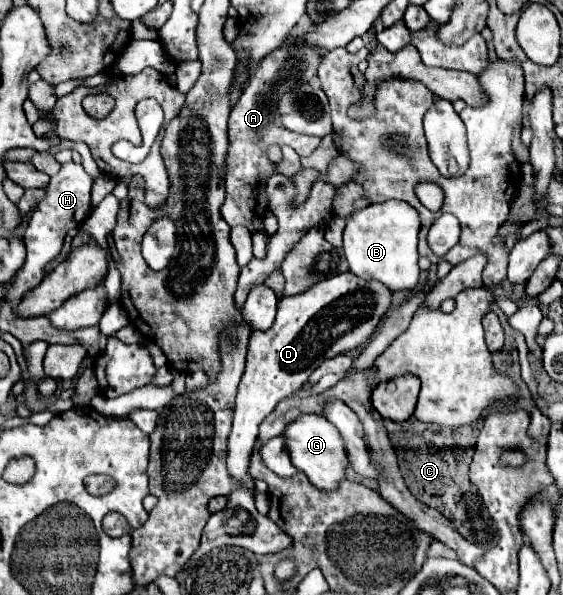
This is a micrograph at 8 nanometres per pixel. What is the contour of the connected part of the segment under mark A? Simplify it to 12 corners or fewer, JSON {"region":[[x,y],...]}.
{"region":[[301,40],[267,54],[229,116],[229,226],[263,232],[267,148],[309,156],[317,136],[277,124],[277,102],[317,76]]}

